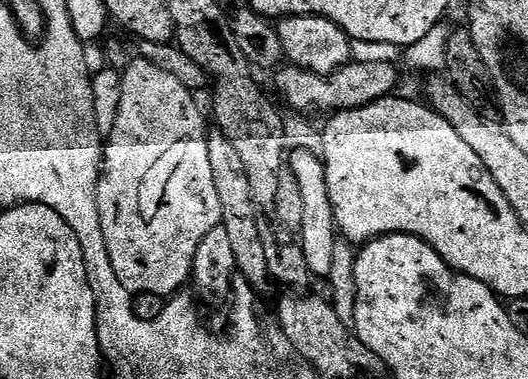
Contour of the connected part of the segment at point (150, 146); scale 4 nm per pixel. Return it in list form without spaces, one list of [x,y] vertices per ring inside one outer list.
[[[135,59],[122,70],[121,101],[117,110],[116,123],[112,133],[105,137],[103,147],[103,163],[97,191],[97,207],[101,211],[101,231],[105,231],[105,247],[109,247],[109,259],[113,262],[113,271],[117,271],[117,279],[121,279],[121,287],[125,287],[131,294],[148,293],[161,295],[165,299],[178,294],[184,288],[183,284],[191,281],[193,259],[197,255],[197,247],[201,247],[201,239],[213,231],[213,227],[223,224],[221,219],[221,199],[217,199],[217,183],[213,183],[213,171],[209,164],[209,147],[207,135],[209,126],[203,122],[203,113],[195,102],[196,94],[186,89],[173,75],[161,71],[153,63],[142,59]]]

